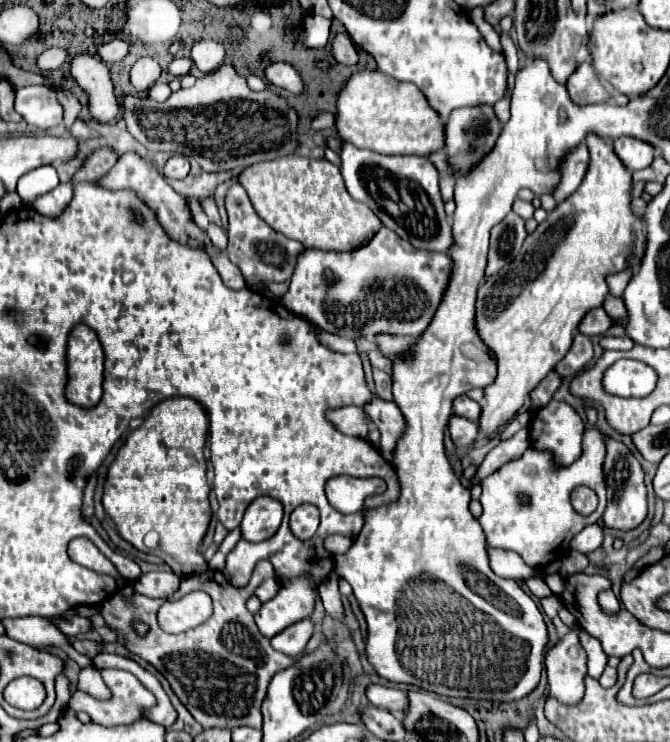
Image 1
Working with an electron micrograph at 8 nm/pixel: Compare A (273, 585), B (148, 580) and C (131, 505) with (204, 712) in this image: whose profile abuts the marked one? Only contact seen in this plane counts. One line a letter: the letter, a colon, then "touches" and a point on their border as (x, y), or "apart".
A: touches (264, 581)
B: touches (141, 594)
C: touches (194, 573)

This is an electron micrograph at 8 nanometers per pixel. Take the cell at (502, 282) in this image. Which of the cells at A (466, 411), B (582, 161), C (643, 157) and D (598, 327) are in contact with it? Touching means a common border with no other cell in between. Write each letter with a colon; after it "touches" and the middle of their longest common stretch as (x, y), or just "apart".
A: touches (479, 413)
B: touches (583, 177)
C: touches (618, 157)
D: touches (585, 314)

